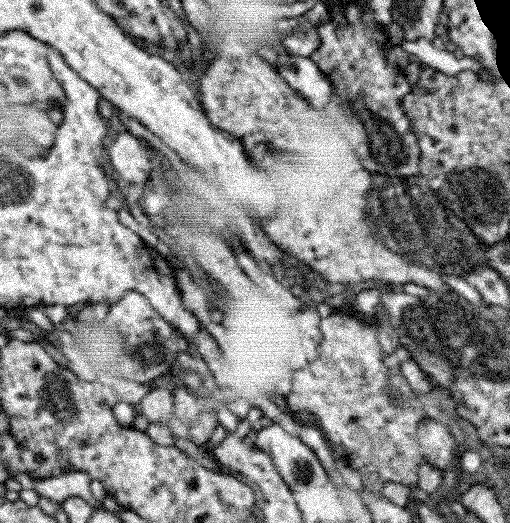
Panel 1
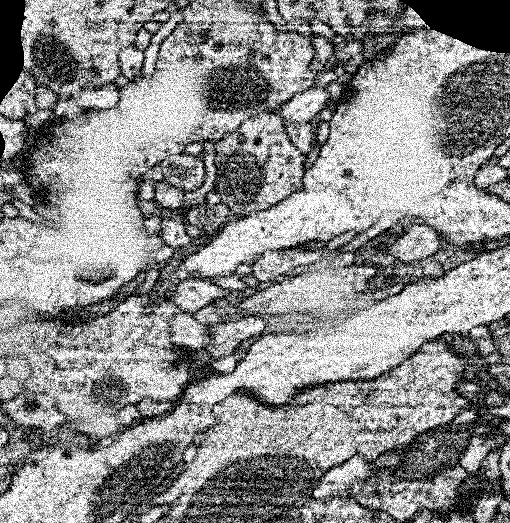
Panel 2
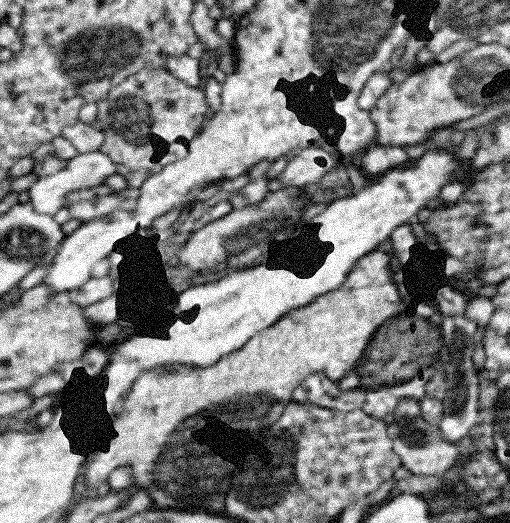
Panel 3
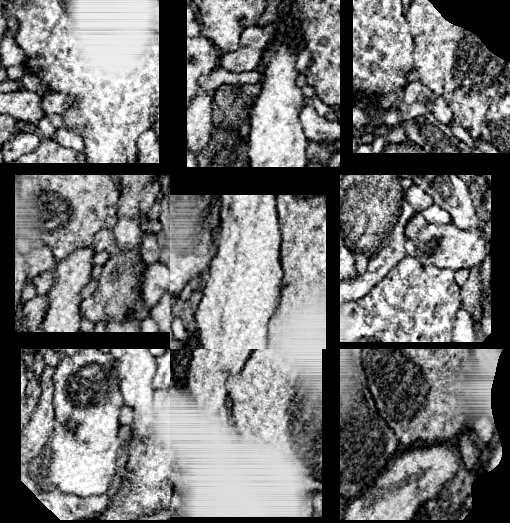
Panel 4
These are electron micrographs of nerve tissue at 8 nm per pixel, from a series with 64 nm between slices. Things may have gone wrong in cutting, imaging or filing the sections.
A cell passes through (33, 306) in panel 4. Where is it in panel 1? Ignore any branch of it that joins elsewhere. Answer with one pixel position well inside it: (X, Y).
(187, 407)

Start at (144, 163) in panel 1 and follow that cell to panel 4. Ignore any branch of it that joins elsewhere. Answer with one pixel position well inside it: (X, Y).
(197, 122)

